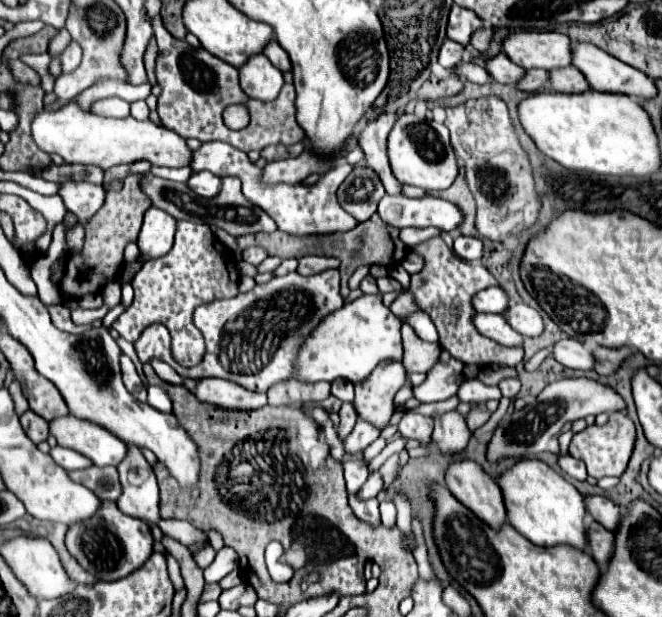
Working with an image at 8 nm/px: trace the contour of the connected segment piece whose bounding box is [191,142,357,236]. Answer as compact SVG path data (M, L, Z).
M205 142L201 144L199 150L193 152L191 158L191 168L193 172L203 172L209 170L219 178L225 176L237 176L243 184L243 194L247 200L263 208L277 224L279 230L295 236L305 236L305 234L331 234L331 232L345 232L357 226L357 220L349 216L337 202L337 188L339 184L353 172L355 166L347 162L339 162L337 168L331 168L327 174L319 178L313 186L307 186L303 182L297 184L269 184L263 180L263 168L255 166L245 152L233 148L231 144L225 142Z

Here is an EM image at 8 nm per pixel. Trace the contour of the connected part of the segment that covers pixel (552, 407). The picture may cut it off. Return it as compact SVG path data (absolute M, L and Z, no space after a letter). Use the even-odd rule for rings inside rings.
M565 378L553 382L531 404L527 404L523 410L515 410L495 428L493 438L487 446L487 460L489 462L499 462L503 458L527 460L535 458L539 452L559 452L557 436L567 422L587 418L589 414L597 416L601 412L615 412L623 408L625 402L621 400L621 396L613 388L603 386L599 382L587 378Z

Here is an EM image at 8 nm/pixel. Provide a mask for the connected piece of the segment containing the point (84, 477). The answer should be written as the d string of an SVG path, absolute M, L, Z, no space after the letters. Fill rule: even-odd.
M91 466L85 470L75 470L75 472L69 472L69 478L73 482L85 484L89 490L93 490L99 496L99 500L115 502L121 494L117 468L113 468L113 466L109 466L109 468Z

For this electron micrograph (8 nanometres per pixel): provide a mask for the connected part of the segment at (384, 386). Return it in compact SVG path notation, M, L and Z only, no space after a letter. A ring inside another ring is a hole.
M385 360L385 362L381 362L365 382L354 385L355 397L353 403L358 416L371 422L373 420L371 414L379 414L379 416L375 416L375 427L383 430L389 424L394 413L393 399L395 393L403 384L405 384L405 366L403 366L403 362L401 360Z

